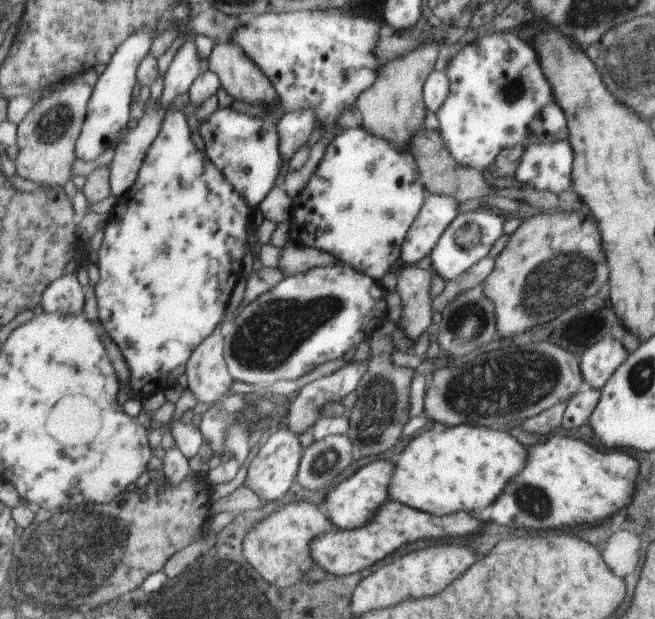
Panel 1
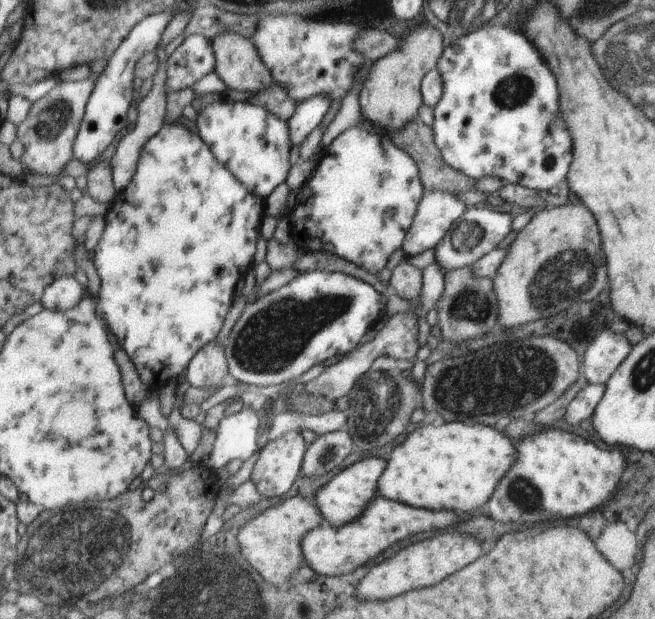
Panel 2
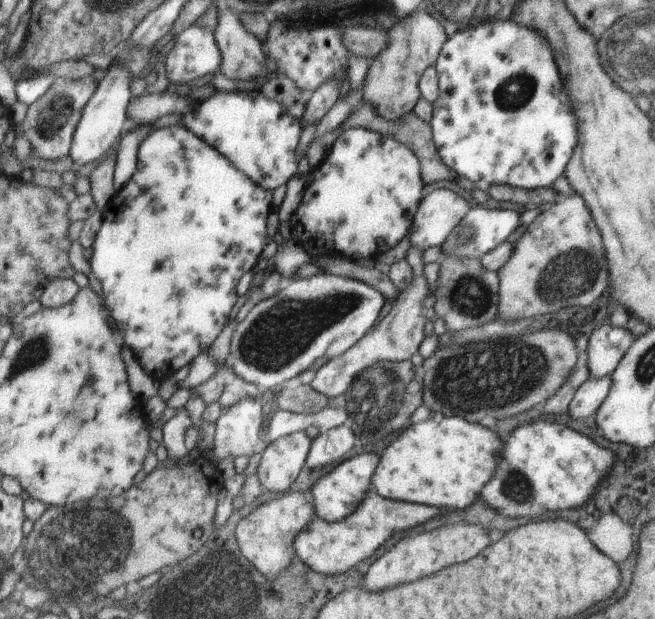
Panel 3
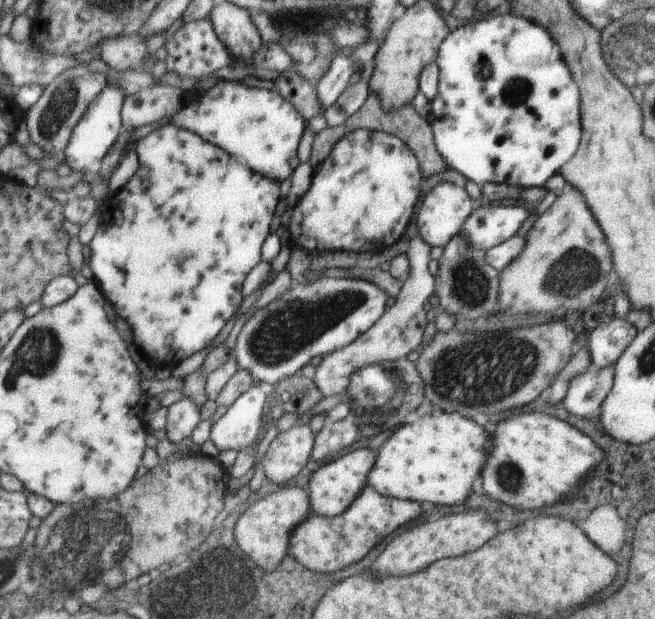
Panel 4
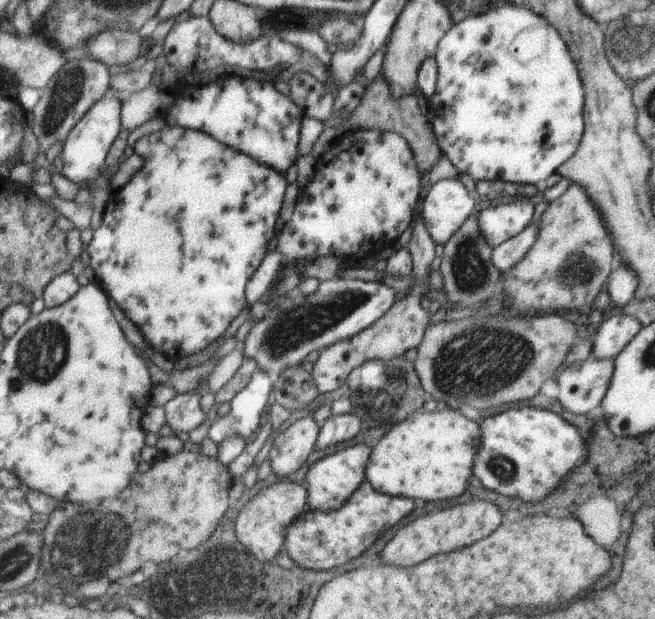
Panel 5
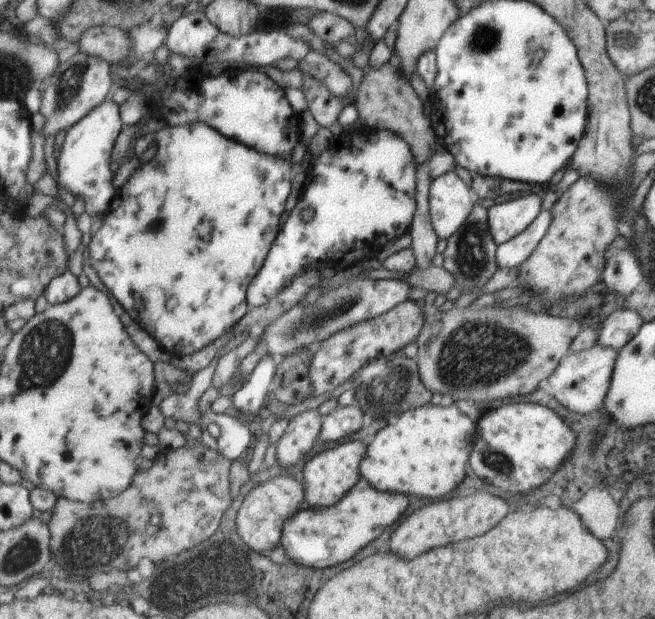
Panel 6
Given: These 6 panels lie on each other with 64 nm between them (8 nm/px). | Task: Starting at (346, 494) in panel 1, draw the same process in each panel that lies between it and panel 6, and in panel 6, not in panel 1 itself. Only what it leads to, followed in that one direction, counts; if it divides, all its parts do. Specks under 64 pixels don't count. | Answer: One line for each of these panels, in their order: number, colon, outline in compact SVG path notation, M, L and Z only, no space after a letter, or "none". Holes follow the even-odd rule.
2: M377 456L363 458L363 460L355 462L353 466L345 468L343 472L337 472L337 476L331 482L321 486L315 492L315 504L319 504L319 512L325 518L325 522L335 528L353 524L369 508L373 498L379 496L377 494L379 492L379 478L383 476L385 468L387 468L387 462L383 458L377 458Z
3: M359 454L359 456L353 456L351 460L339 464L335 470L331 470L327 476L323 476L319 482L315 482L315 486L311 488L311 496L315 500L319 518L325 522L341 522L341 520L353 516L371 488L371 478L373 478L379 462L381 462L381 458L377 454Z
4: M355 450L355 452L349 452L329 464L321 466L317 472L313 472L307 488L311 492L311 504L313 504L315 514L323 516L323 518L335 518L335 516L341 516L343 512L347 512L347 508L357 500L357 496L367 486L367 476L373 470L375 462L377 462L375 452Z
5: M357 444L357 446L349 446L345 450L339 450L319 462L315 462L307 474L305 474L305 484L307 484L307 500L309 506L313 508L313 512L337 512L339 508L343 508L343 504L351 498L351 494L363 484L365 480L365 472L367 472L367 462L371 458L371 448Z
6: M343 442L331 450L325 450L313 456L303 468L303 484L305 484L305 498L309 508L331 508L343 500L343 496L357 486L361 472L361 460L367 454L367 444L363 442Z

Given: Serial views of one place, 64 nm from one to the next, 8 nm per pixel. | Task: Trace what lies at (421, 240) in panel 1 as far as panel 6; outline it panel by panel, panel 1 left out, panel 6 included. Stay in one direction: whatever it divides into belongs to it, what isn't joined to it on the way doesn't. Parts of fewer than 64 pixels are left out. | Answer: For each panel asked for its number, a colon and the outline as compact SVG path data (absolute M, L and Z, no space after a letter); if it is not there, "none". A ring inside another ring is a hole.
2: M433 192L423 196L419 214L415 216L415 224L407 232L407 240L403 244L403 258L411 260L413 256L435 248L443 236L457 224L463 216L463 204L449 192Z
3: M431 190L427 196L423 196L415 224L409 232L411 248L425 252L429 246L441 246L467 216L467 210L469 202L465 202L465 198L457 196L453 190Z
4: M443 182L423 196L419 216L415 216L415 224L419 228L417 236L427 242L429 248L445 248L469 216L471 200L465 190Z
5: M439 180L423 196L421 218L429 238L437 244L447 244L447 240L463 226L463 222L473 212L473 198L467 194L461 182Z
6: M455 172L431 180L429 218L439 240L449 240L465 222L471 210L473 202L469 188L455 176Z

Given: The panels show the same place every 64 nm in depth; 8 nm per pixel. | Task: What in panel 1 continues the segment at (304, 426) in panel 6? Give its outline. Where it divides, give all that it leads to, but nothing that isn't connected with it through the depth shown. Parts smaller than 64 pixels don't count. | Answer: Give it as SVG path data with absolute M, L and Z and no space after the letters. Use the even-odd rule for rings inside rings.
M279 428L275 434L271 434L267 438L267 442L263 446L259 446L255 458L249 462L243 488L253 490L259 496L261 502L281 500L285 496L285 492L289 490L293 478L297 478L301 456L303 456L303 450L299 446L297 436L293 432L289 432L289 430L285 430L285 428Z

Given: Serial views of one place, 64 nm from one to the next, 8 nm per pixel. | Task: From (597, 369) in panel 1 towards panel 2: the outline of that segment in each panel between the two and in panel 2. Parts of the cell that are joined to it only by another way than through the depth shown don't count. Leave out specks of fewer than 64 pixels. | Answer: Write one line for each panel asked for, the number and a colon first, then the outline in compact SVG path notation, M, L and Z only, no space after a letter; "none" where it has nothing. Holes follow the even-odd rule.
2: M605 328L597 332L597 338L583 352L583 378L589 386L605 386L631 352L631 344Z

